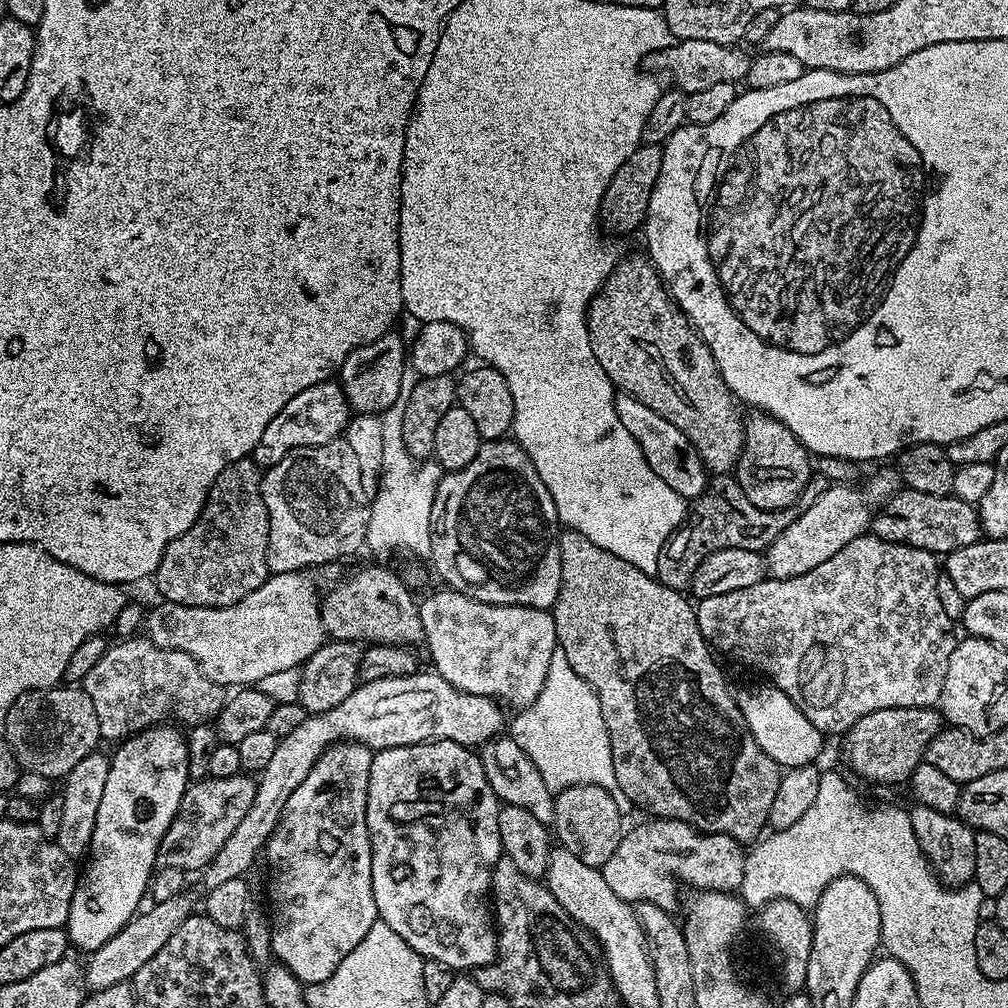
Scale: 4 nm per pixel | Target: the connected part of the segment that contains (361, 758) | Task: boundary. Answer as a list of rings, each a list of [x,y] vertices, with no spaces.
[[[341,742],[332,745],[314,762],[302,784],[280,811],[280,821],[266,845],[272,881],[268,896],[272,899],[270,927],[272,956],[288,968],[304,986],[325,982],[338,970],[342,958],[366,938],[378,918],[372,889],[372,843],[366,826],[366,798],[370,786],[373,749],[365,744]]]

